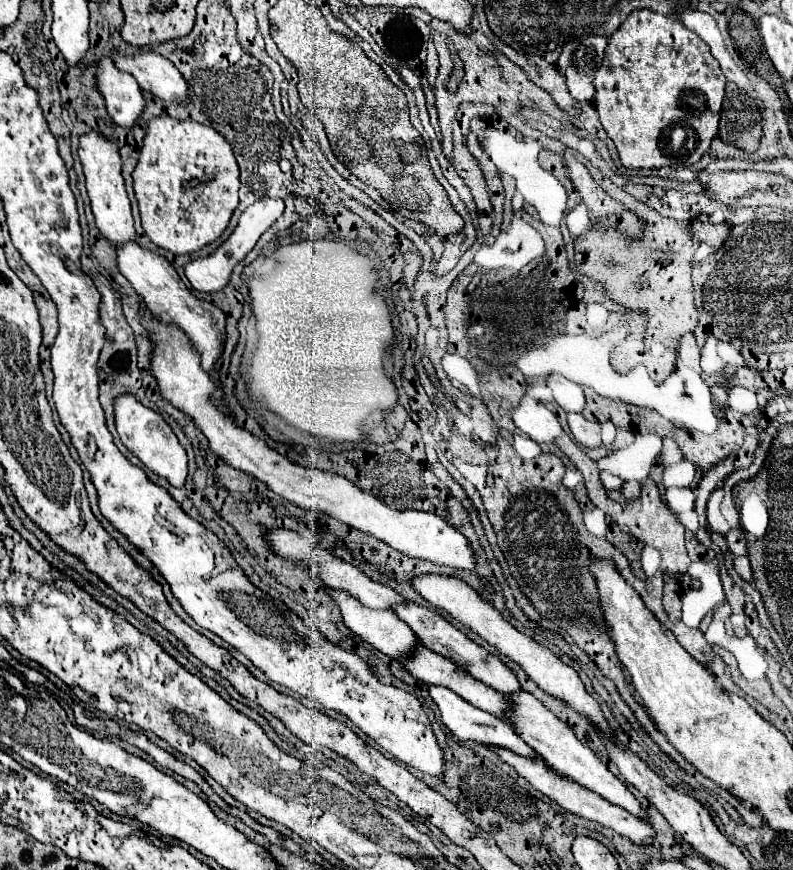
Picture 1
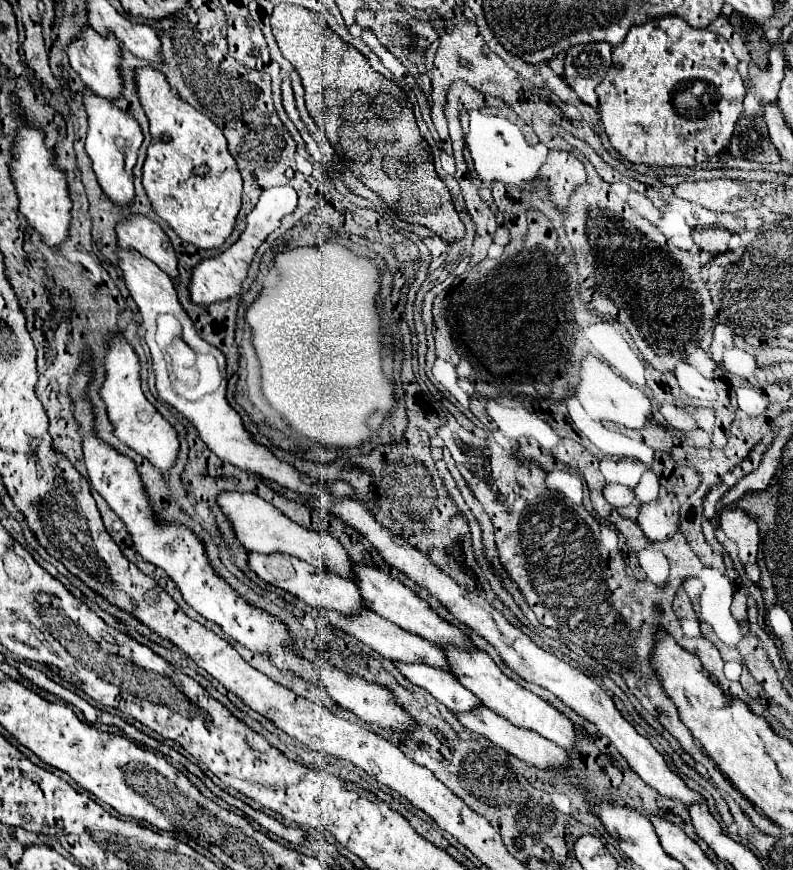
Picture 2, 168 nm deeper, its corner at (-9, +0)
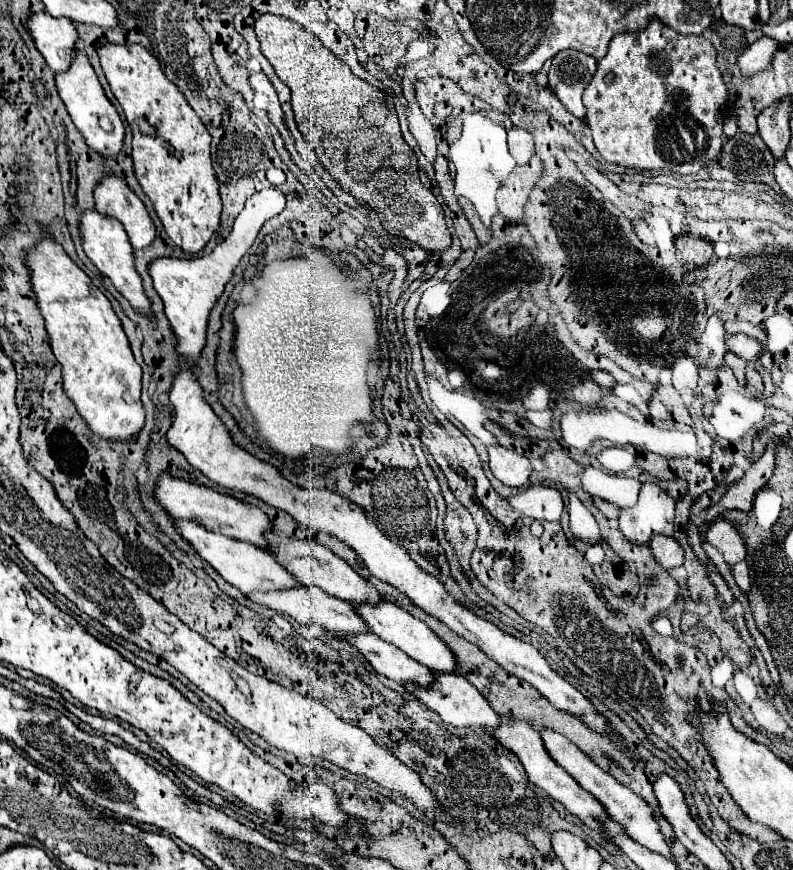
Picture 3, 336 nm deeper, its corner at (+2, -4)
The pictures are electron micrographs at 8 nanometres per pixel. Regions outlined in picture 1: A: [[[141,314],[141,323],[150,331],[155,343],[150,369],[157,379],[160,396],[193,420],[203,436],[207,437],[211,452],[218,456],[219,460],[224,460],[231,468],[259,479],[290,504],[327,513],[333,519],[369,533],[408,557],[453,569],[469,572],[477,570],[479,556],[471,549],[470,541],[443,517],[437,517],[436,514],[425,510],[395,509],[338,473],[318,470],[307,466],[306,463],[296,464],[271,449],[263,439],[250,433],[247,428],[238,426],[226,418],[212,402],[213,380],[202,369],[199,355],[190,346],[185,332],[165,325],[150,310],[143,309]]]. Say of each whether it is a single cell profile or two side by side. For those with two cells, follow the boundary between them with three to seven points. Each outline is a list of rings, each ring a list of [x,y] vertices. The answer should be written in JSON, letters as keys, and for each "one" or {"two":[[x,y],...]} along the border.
{"A":"one"}

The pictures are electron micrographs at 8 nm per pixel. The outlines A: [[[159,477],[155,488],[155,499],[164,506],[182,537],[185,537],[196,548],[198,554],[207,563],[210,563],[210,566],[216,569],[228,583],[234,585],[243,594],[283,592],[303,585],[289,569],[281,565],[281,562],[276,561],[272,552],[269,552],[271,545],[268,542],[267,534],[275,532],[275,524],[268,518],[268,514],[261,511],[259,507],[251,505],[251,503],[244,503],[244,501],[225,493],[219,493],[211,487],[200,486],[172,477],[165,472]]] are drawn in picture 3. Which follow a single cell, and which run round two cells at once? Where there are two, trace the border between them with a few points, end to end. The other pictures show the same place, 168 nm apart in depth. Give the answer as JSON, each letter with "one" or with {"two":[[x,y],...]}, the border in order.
{"A":{"two":[[170,516],[193,521],[212,532],[235,540],[242,540],[268,550]]}}

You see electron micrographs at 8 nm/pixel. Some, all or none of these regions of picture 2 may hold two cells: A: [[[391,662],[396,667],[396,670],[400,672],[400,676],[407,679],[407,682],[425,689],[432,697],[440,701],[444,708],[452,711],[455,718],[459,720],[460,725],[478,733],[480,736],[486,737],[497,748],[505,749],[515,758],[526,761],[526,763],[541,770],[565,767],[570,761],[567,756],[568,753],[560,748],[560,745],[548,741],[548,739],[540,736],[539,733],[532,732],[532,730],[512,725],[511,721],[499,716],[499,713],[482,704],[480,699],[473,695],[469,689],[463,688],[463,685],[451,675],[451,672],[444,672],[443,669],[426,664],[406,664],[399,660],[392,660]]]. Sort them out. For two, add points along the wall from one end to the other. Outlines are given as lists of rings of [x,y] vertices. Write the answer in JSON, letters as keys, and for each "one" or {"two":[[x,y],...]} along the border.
{"A":{"two":[[481,704],[470,711],[454,713]]}}

